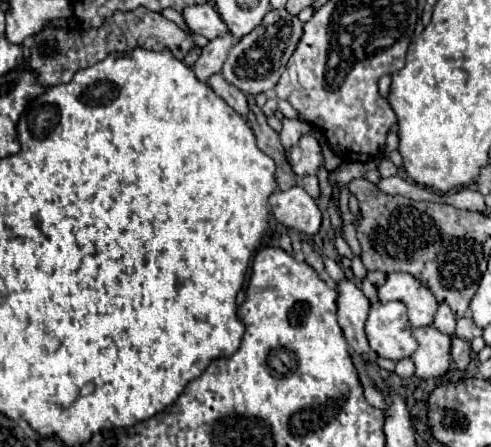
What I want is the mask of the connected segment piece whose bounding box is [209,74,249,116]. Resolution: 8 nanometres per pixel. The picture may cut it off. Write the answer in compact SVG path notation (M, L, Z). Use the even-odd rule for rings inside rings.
M215 74L215 76L211 76L211 80L209 80L209 86L213 88L213 92L219 96L219 98L223 98L237 114L241 114L241 116L247 116L249 114L249 104L247 104L247 96L243 94L243 92L239 92L233 84L227 84L225 80L223 80L223 76L221 74Z

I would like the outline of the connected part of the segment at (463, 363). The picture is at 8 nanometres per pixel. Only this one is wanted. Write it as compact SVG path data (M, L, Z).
M453 336L453 342L451 342L451 356L453 356L453 360L455 360L455 364L457 364L459 370L467 370L469 362L471 362L471 356L469 356L469 354L471 354L469 342L459 340L459 338Z

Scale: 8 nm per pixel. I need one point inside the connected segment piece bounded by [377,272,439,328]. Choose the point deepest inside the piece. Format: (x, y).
(421, 303)

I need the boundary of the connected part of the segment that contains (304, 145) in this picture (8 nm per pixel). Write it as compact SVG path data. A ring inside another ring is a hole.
M305 134L297 142L297 146L287 150L287 160L297 176L315 176L323 166L323 152L319 142L313 136Z

